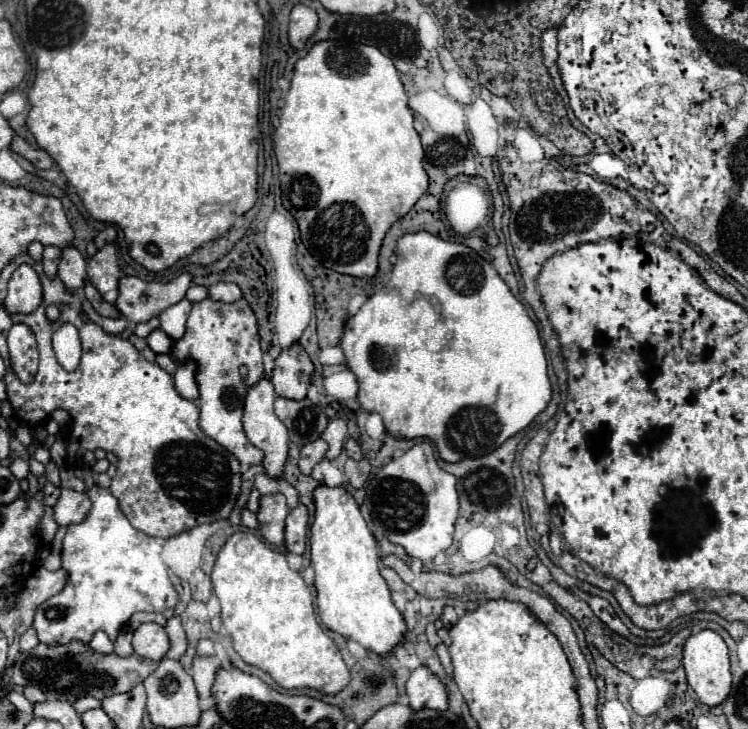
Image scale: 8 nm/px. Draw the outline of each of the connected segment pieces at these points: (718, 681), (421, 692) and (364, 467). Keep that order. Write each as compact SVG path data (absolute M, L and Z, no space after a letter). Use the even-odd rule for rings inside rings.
M702 630L698 634L692 634L686 644L684 644L684 670L688 678L688 686L696 692L698 700L706 706L718 706L726 700L730 694L732 686L732 676L730 676L730 658L728 658L728 646L722 640L720 634L714 630Z
M418 666L412 672L412 676L406 682L406 694L414 710L420 710L420 708L446 710L448 708L446 686L428 666Z
M348 458L346 464L344 464L344 474L348 476L348 480L354 488L362 488L364 482L368 480L368 476L370 476L370 464L368 464L368 460L356 462L356 460Z

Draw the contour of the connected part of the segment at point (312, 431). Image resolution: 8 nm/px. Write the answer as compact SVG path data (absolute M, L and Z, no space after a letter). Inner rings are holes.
M276 398L274 408L276 416L288 428L290 442L294 442L296 446L304 446L318 440L328 426L328 416L324 414L324 410L312 404L308 398L304 400Z

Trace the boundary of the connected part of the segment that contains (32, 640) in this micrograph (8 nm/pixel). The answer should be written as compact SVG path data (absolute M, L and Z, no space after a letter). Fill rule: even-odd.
M28 628L28 630L24 632L24 636L20 638L20 650L22 650L22 652L28 652L28 650L36 648L38 644L40 644L40 640L38 640L38 634L36 634L34 628Z

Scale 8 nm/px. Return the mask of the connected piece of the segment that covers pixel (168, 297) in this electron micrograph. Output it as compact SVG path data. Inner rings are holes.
M184 272L180 274L178 278L162 284L162 282L146 282L146 280L140 280L136 276L122 276L120 278L120 294L118 294L118 300L116 300L116 308L128 318L132 320L134 324L138 322L148 322L150 318L154 316L160 316L162 310L166 310L168 306L180 302L184 296L186 296L186 290L192 286L192 274Z

